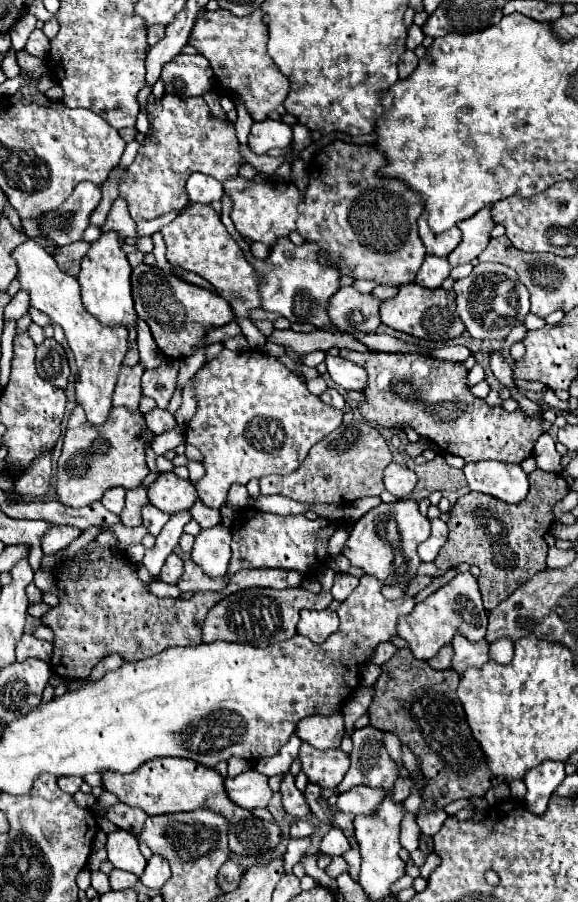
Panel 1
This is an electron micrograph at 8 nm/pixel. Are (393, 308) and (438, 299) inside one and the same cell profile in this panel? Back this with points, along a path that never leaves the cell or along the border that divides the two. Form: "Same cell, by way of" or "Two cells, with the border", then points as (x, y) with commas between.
Same cell, by way of (415, 301)

